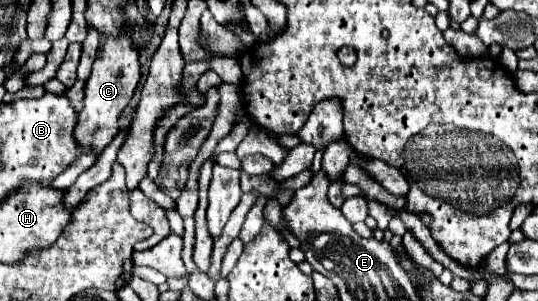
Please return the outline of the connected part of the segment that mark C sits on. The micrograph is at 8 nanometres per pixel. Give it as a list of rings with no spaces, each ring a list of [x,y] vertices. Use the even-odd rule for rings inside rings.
[[[101,36],[99,56],[93,64],[91,78],[85,82],[85,100],[83,100],[85,106],[79,112],[79,120],[73,132],[81,150],[99,156],[103,148],[113,142],[113,138],[119,134],[119,114],[131,102],[139,78],[141,78],[139,54],[131,48],[131,40]]]

